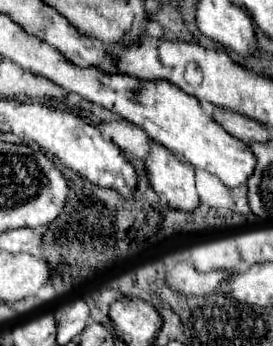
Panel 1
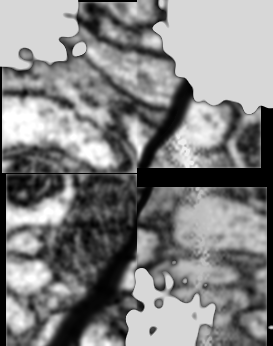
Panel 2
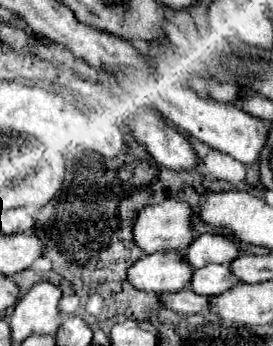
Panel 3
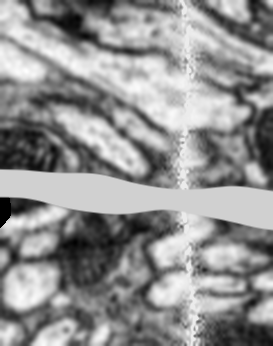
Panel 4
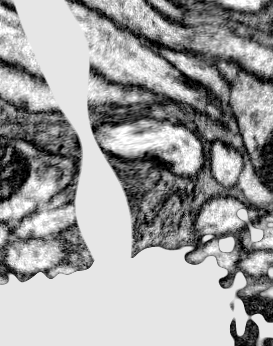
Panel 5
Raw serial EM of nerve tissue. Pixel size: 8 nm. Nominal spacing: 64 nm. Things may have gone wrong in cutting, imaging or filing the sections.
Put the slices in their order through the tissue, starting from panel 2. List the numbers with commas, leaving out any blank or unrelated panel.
2, 3, 1, 4, 5

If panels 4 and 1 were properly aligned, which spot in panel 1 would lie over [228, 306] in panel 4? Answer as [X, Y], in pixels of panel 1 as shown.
[230, 279]

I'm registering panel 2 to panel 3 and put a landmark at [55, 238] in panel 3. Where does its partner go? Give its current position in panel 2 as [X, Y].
[81, 263]

